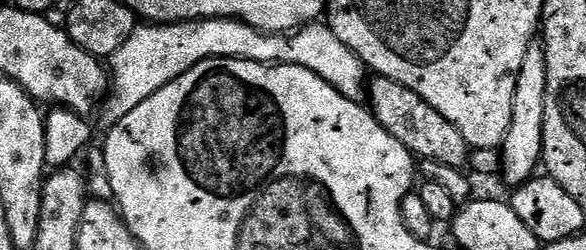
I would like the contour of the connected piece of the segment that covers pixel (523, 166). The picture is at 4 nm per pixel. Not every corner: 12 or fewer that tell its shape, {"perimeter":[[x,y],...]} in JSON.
{"perimeter":[[535,40],[516,76],[512,124],[500,147],[510,188],[542,161],[546,53]]}

